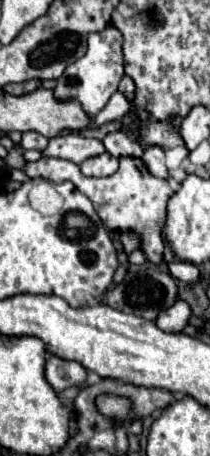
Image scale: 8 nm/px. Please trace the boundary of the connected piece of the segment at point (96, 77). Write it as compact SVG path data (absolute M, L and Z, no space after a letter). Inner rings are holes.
M107 26L103 32L95 32L89 36L89 48L83 58L73 62L71 66L65 68L61 78L57 80L55 86L55 96L59 100L69 100L75 98L83 104L83 110L89 116L95 116L97 112L103 110L111 94L117 90L119 80L123 78L123 52L121 52L123 36L115 26Z

